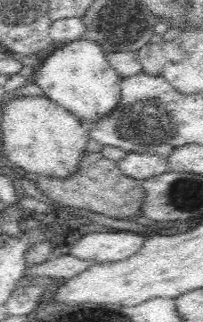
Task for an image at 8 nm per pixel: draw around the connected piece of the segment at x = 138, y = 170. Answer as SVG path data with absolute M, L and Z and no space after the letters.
M130 153L117 164L122 174L142 182L162 175L166 171L167 160L156 154Z

